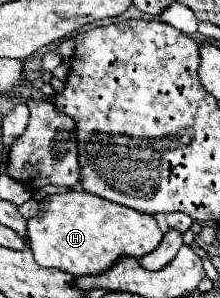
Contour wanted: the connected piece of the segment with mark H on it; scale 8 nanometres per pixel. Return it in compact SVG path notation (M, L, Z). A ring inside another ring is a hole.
M69 190L65 194L49 194L39 202L39 212L27 222L27 242L37 260L45 268L59 268L73 276L101 274L121 256L141 258L155 250L163 238L157 220L151 214L97 198L87 190Z

